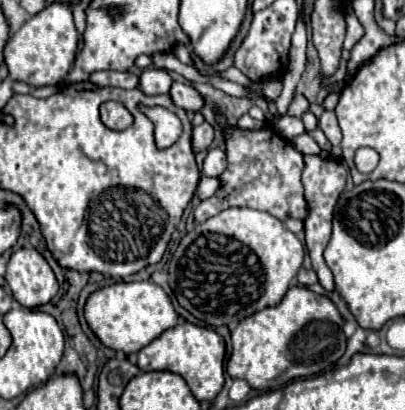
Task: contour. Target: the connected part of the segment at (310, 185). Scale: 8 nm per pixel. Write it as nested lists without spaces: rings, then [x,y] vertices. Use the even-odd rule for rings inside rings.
[[[306,155],[306,169],[302,175],[302,183],[306,189],[306,199],[308,199],[308,219],[304,221],[304,231],[306,231],[306,247],[312,259],[312,267],[318,275],[320,285],[326,291],[334,291],[334,279],[332,279],[332,271],[326,267],[324,263],[324,247],[330,241],[330,233],[332,233],[332,213],[334,213],[334,205],[336,199],[340,197],[344,185],[346,185],[346,177],[348,177],[348,167],[340,161],[334,159],[326,159],[326,157],[316,157],[316,155]]]

